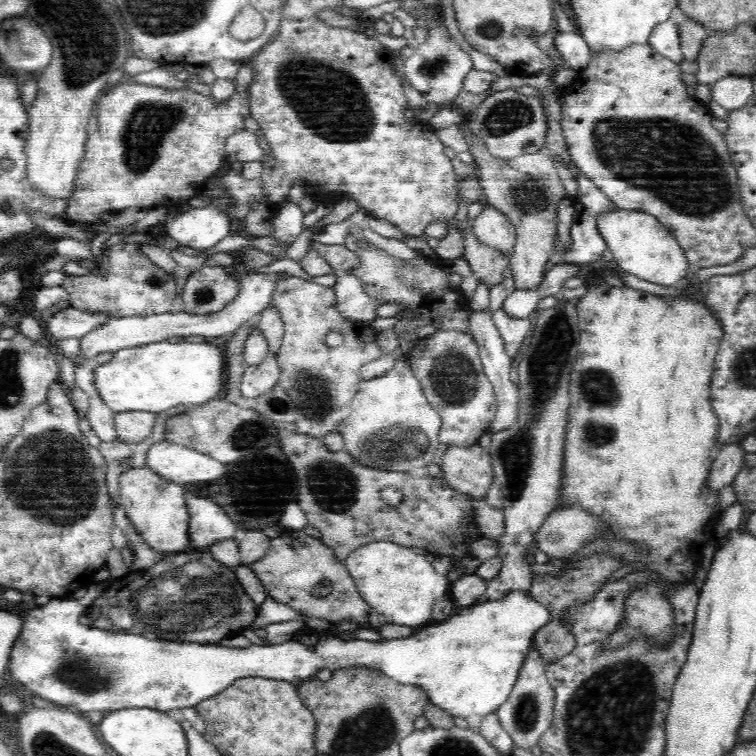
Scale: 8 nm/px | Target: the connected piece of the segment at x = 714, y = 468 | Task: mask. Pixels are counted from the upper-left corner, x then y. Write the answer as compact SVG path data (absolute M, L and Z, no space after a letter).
M740 443L721 446L720 452L711 463L710 474L706 480L708 488L719 491L724 486L731 486L732 482L735 482L736 476L745 466L744 456L747 453Z

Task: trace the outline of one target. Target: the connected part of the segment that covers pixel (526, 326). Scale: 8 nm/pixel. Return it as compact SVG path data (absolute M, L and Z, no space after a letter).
M502 308L494 311L492 320L500 333L505 352L512 361L516 361L523 348L523 342L527 340L528 334L531 333L533 325L531 316L512 318Z

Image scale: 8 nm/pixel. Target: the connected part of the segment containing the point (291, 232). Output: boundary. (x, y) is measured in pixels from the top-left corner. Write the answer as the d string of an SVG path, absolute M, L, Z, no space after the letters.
M288 202L281 205L277 215L272 219L273 237L278 242L292 243L304 230L302 219L305 214L298 203Z

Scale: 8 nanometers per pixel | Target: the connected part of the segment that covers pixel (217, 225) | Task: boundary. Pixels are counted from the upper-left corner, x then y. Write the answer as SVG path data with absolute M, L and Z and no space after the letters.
M212 204L193 209L181 206L181 213L170 212L164 224L166 232L176 242L194 250L212 248L231 234L231 222L227 213Z

